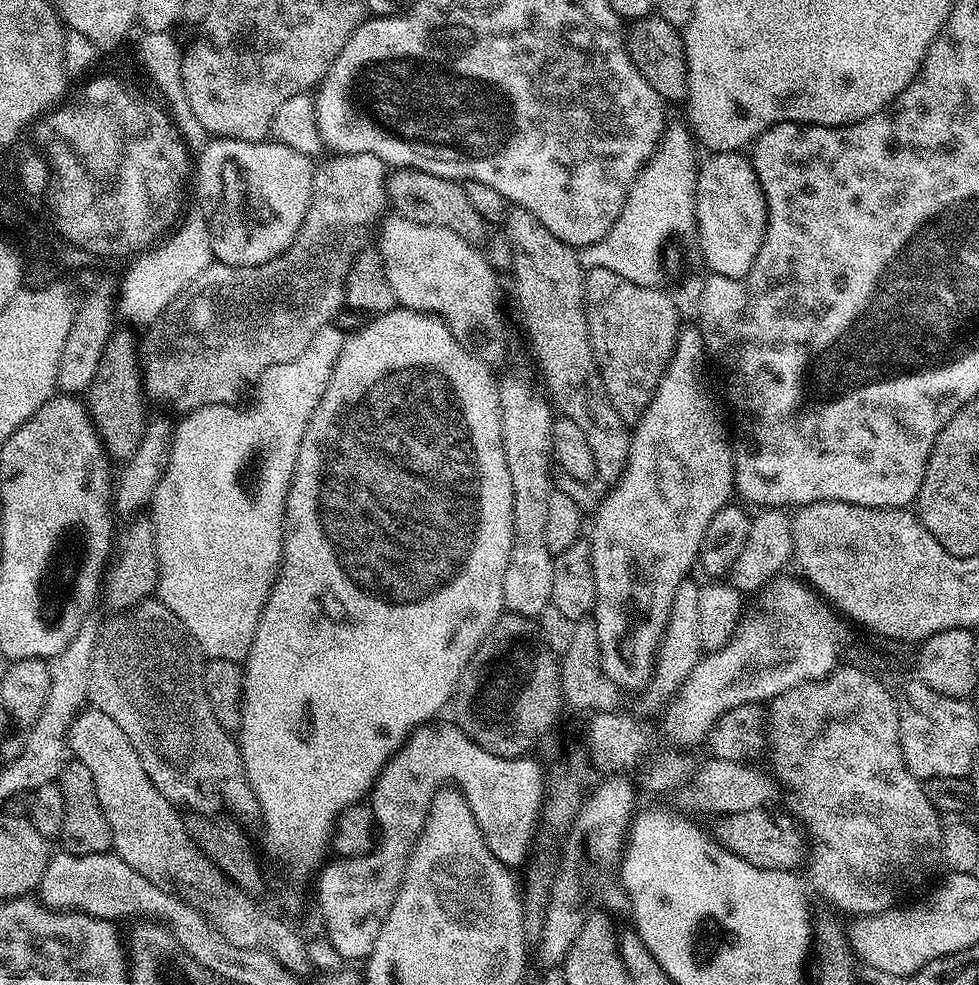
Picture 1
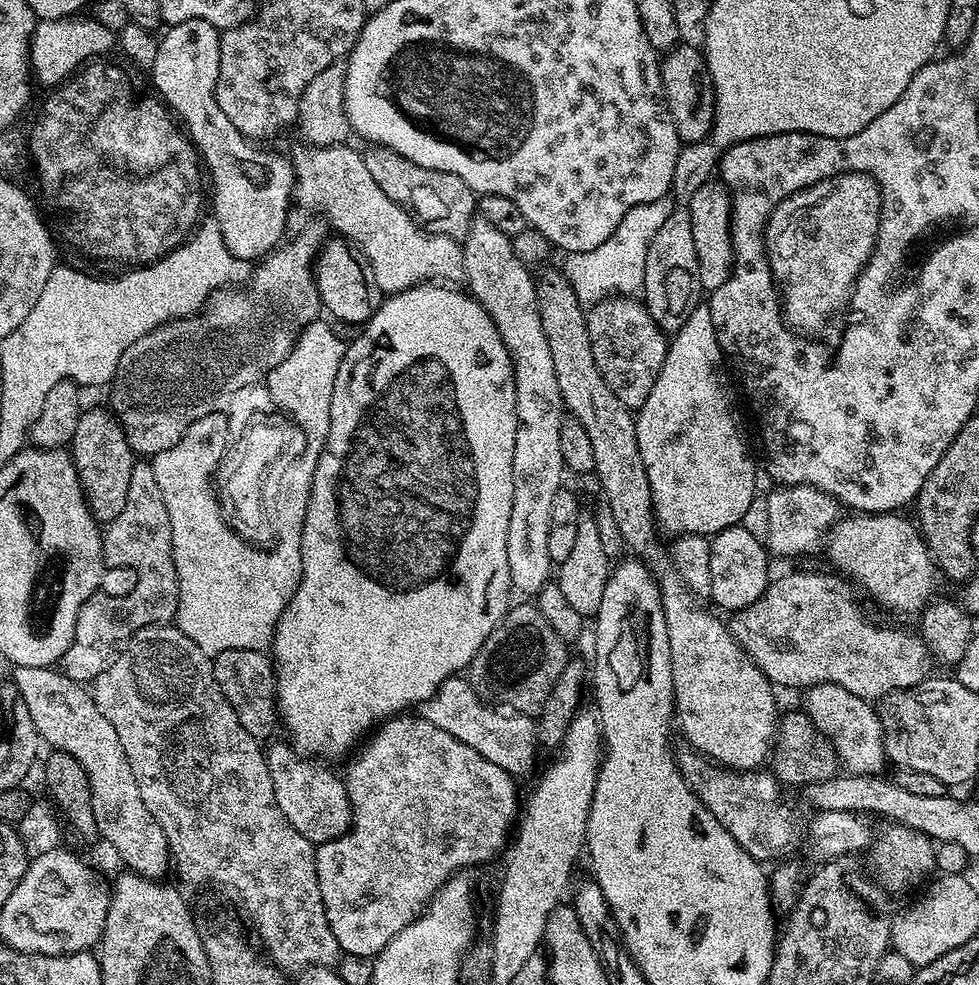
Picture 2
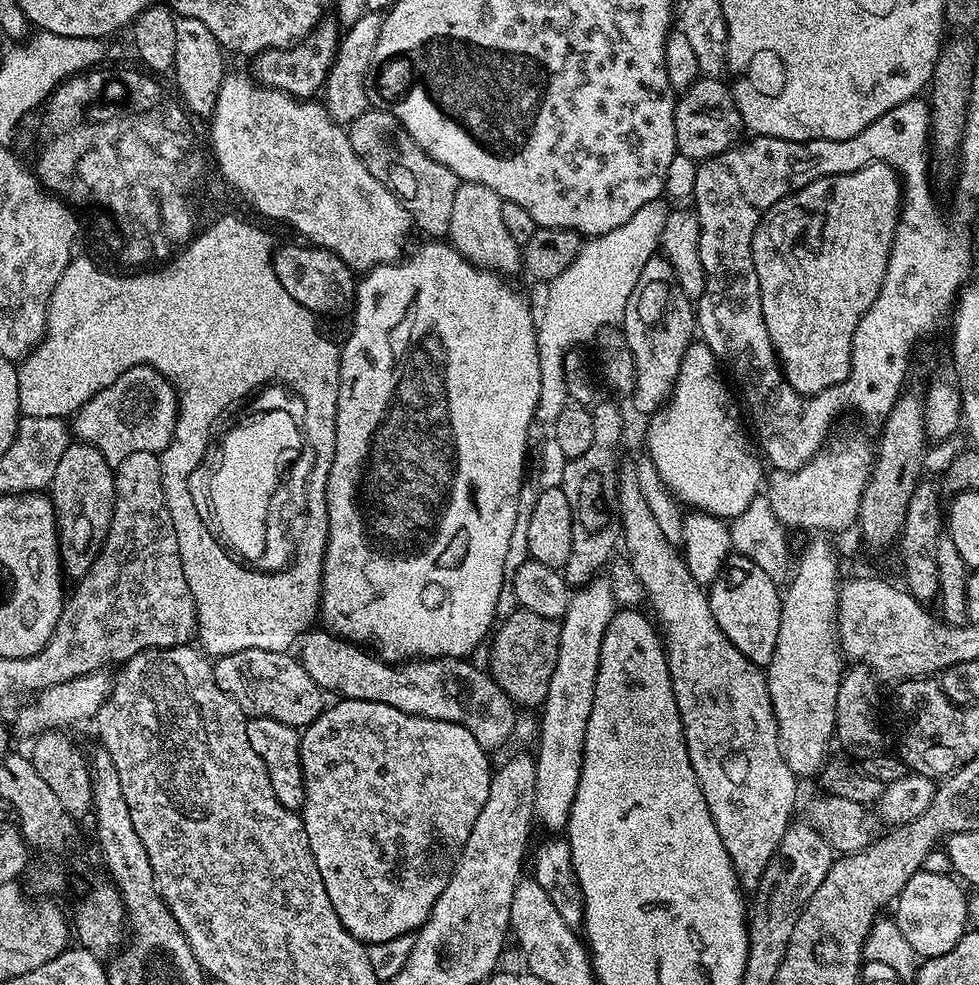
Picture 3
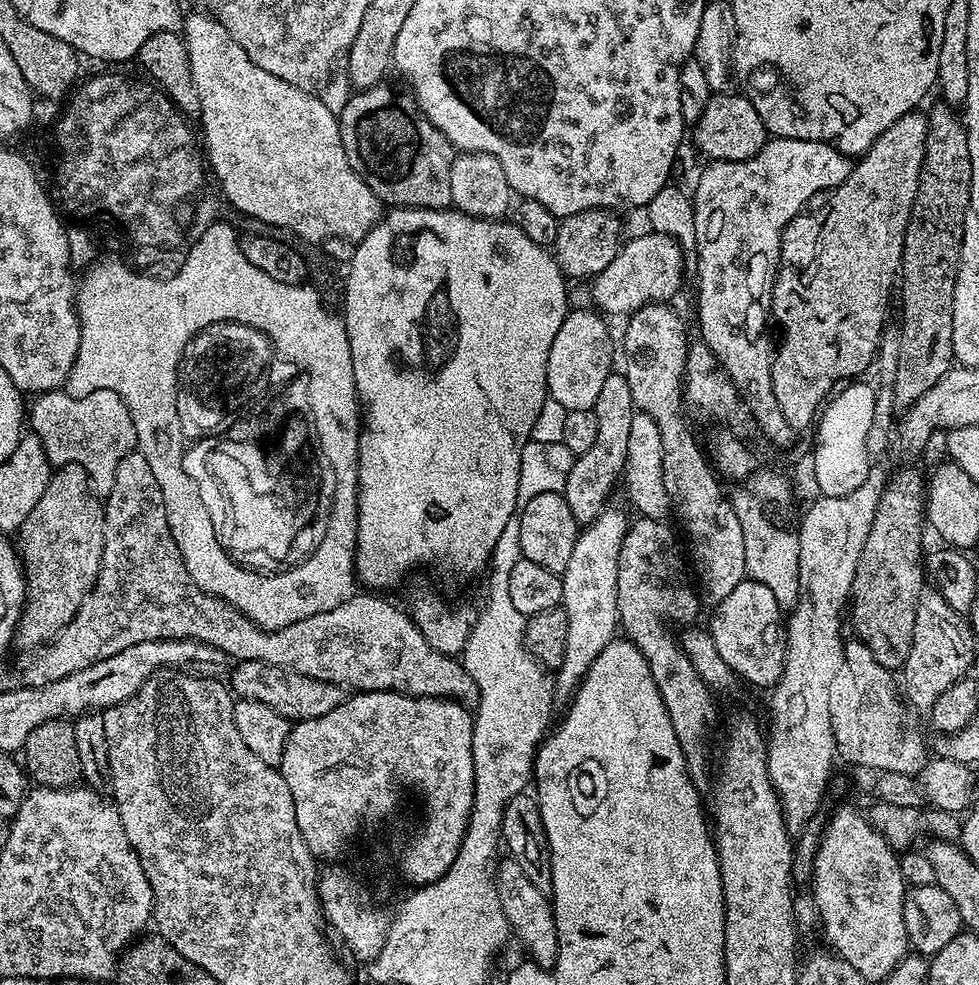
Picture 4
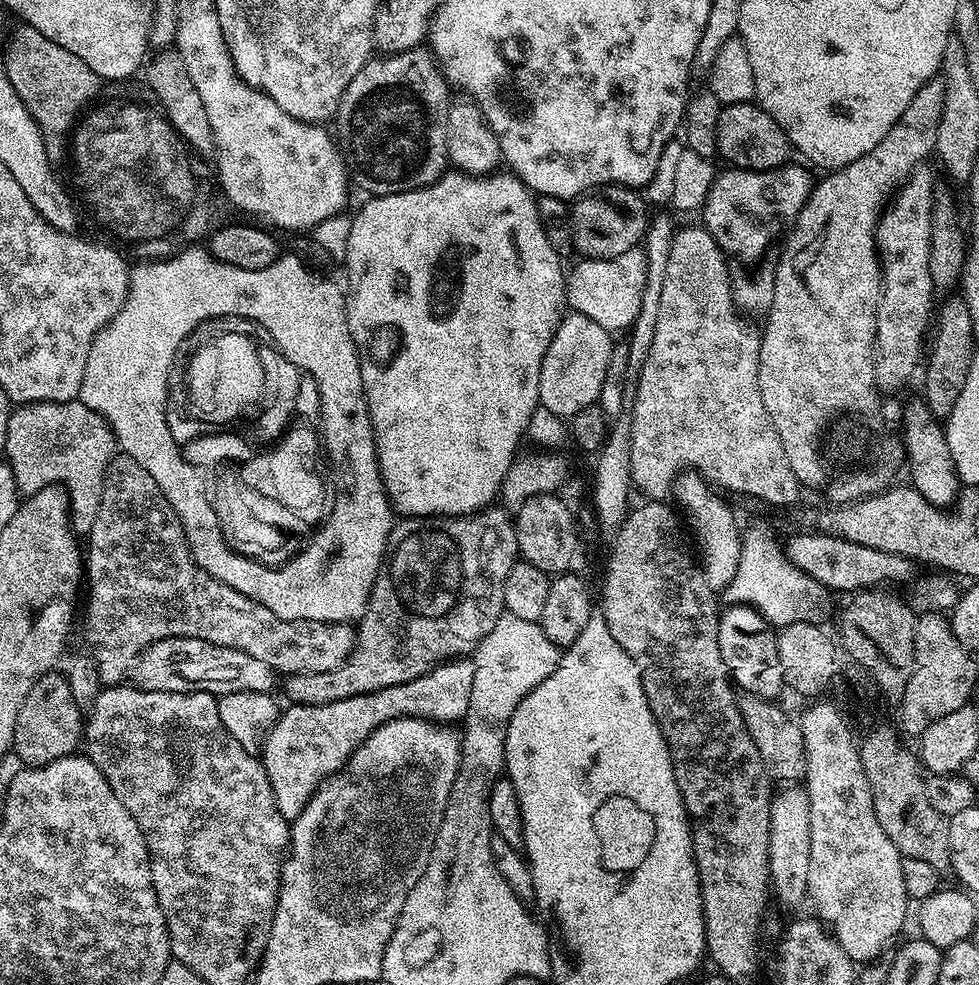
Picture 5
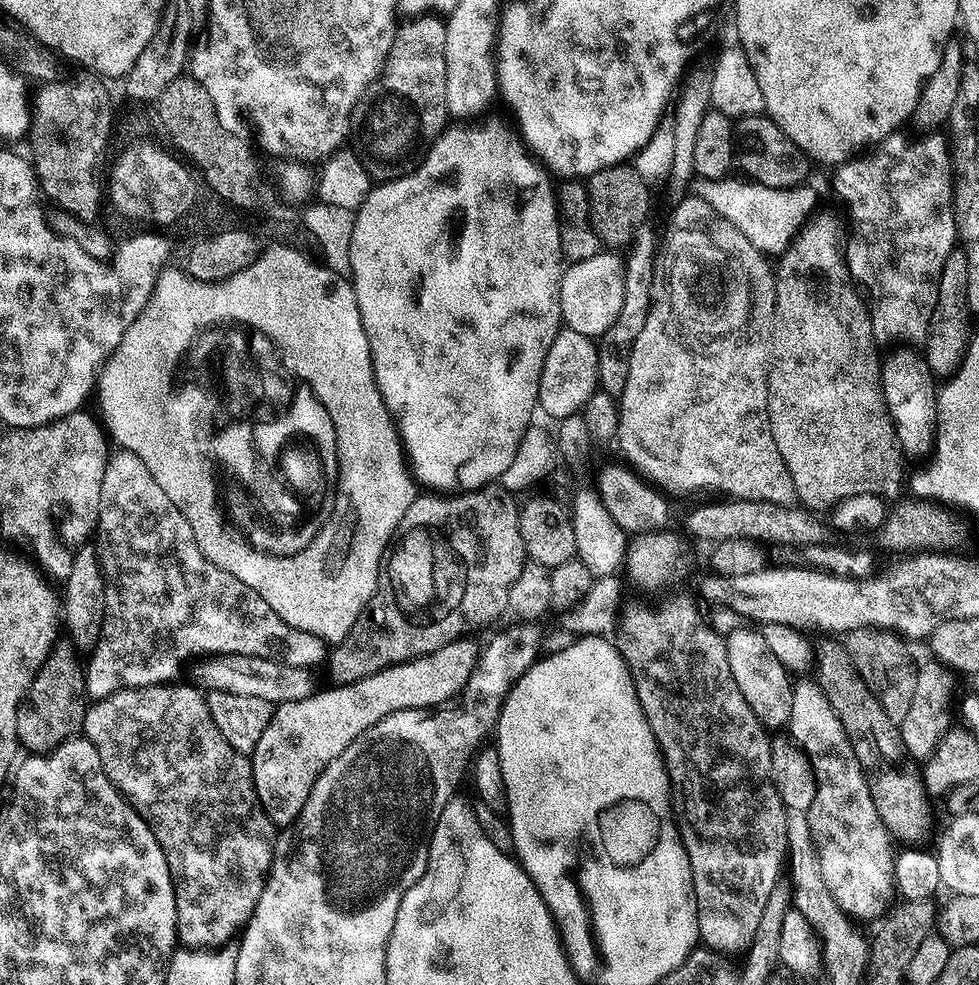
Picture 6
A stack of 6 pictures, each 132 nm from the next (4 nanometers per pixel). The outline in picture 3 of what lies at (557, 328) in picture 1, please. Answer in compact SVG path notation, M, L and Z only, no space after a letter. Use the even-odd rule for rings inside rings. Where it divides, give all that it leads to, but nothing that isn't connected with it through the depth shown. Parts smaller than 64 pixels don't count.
M628 466L625 472L623 469L618 479L620 485L616 500L620 503L622 548L625 548L623 551L628 561L641 579L647 603L652 603L656 611L655 619L662 633L662 648L668 662L668 683L676 699L676 714L680 717L684 731L684 751L690 758L692 774L698 782L700 794L706 798L708 819L714 822L716 836L722 838L724 852L730 854L732 871L740 879L741 889L755 890L767 864L776 856L788 825L793 823L792 807L796 804L798 784L798 778L790 766L786 766L780 752L768 677L761 665L747 660L736 649L734 642L722 634L718 622L714 622L707 591L690 574L677 545L662 538L662 529L650 512L650 506L646 506L646 498L642 498L635 467Z

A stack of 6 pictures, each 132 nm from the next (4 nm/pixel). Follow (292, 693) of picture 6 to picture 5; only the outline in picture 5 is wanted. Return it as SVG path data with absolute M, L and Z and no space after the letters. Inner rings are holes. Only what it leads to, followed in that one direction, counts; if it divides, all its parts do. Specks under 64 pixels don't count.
M181 636L154 642L136 661L130 676L141 692L209 692L217 698L235 692L271 693L276 680L278 684L275 670L242 650Z

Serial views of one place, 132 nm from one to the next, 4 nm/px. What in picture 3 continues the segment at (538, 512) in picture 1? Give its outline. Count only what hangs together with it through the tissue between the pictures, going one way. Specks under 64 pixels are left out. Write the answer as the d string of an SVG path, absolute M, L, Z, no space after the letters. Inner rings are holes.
M478 182L460 183L458 194L454 194L447 239L471 264L491 268L493 272L501 274L519 273L522 268L522 245L510 238L510 233L502 222L503 205L500 195L490 190L490 186L482 186Z

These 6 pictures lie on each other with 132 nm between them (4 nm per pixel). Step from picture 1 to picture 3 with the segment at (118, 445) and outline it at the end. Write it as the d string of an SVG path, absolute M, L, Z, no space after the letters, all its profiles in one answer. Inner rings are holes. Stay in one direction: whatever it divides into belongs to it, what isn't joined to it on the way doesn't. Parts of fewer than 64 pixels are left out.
M79 442L69 443L66 454L62 454L62 458L58 462L58 466L54 469L54 478L50 485L50 499L52 501L52 509L56 515L56 536L60 540L60 563L65 577L71 578L73 581L79 582L87 572L92 569L92 563L98 558L100 547L104 544L106 534L110 530L110 522L114 514L114 502L116 501L116 478L114 475L113 465L106 462L106 458L94 446L89 444L81 444Z

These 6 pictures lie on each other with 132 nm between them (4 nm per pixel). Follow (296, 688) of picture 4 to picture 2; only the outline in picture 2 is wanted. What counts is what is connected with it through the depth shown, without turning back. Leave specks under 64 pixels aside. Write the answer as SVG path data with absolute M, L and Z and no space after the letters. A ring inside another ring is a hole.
M222 650L211 657L212 677L222 690L226 702L234 706L238 722L242 722L246 734L256 740L267 741L275 728L278 728L276 711L276 666L267 651L258 650Z

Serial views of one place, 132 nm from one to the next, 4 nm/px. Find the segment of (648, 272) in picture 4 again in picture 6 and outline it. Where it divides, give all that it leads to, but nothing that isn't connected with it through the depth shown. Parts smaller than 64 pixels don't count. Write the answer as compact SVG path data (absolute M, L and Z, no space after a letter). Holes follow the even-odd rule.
M602 250L594 254L594 258L586 258L586 262L568 264L560 283L560 319L563 327L599 338L603 332L610 330L610 326L614 326L614 318L618 318L622 310L623 293L624 261L615 251Z

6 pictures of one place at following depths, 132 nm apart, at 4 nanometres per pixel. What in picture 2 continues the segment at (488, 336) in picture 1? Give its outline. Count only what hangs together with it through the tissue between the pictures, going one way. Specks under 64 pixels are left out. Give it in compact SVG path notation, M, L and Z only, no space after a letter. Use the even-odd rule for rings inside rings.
M303 146L291 153L296 172L294 200L308 208L324 208L327 223L343 239L353 243L374 270L381 293L391 294L429 282L460 282L464 279L464 249L459 239L421 230L408 211L398 206L370 178L363 155L352 146L325 148Z

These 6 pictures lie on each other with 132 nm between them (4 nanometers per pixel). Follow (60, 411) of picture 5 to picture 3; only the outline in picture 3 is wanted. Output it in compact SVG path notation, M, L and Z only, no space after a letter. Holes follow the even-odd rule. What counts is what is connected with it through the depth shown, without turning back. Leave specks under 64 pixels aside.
M137 364L133 368L125 368L118 379L110 382L110 386L93 391L89 395L88 401L71 417L70 432L79 443L94 446L104 455L108 464L115 466L130 458L130 454L163 452L165 446L172 440L177 411L175 389L155 368L149 367L148 364Z

